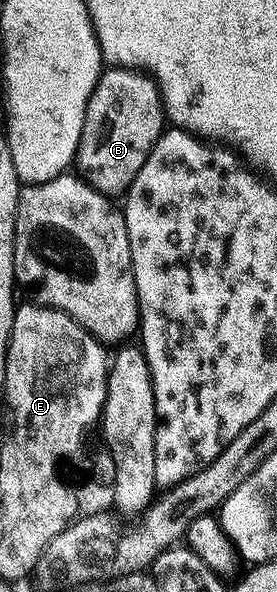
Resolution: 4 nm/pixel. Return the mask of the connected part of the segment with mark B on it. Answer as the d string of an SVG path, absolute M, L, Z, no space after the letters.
M137 68L106 69L86 104L86 118L75 157L76 169L96 190L128 191L166 126L161 89L148 73Z

